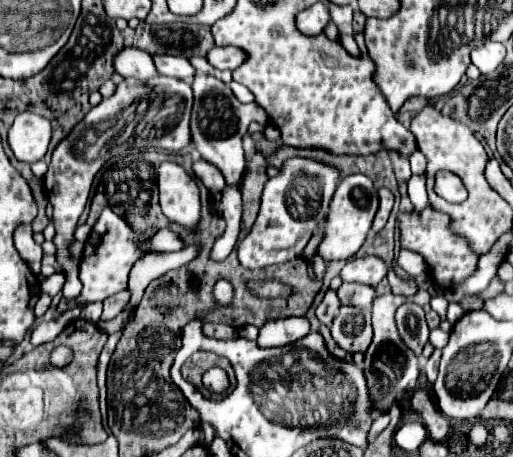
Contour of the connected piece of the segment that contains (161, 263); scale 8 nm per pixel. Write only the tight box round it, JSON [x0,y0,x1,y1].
[127,245,197,308]

